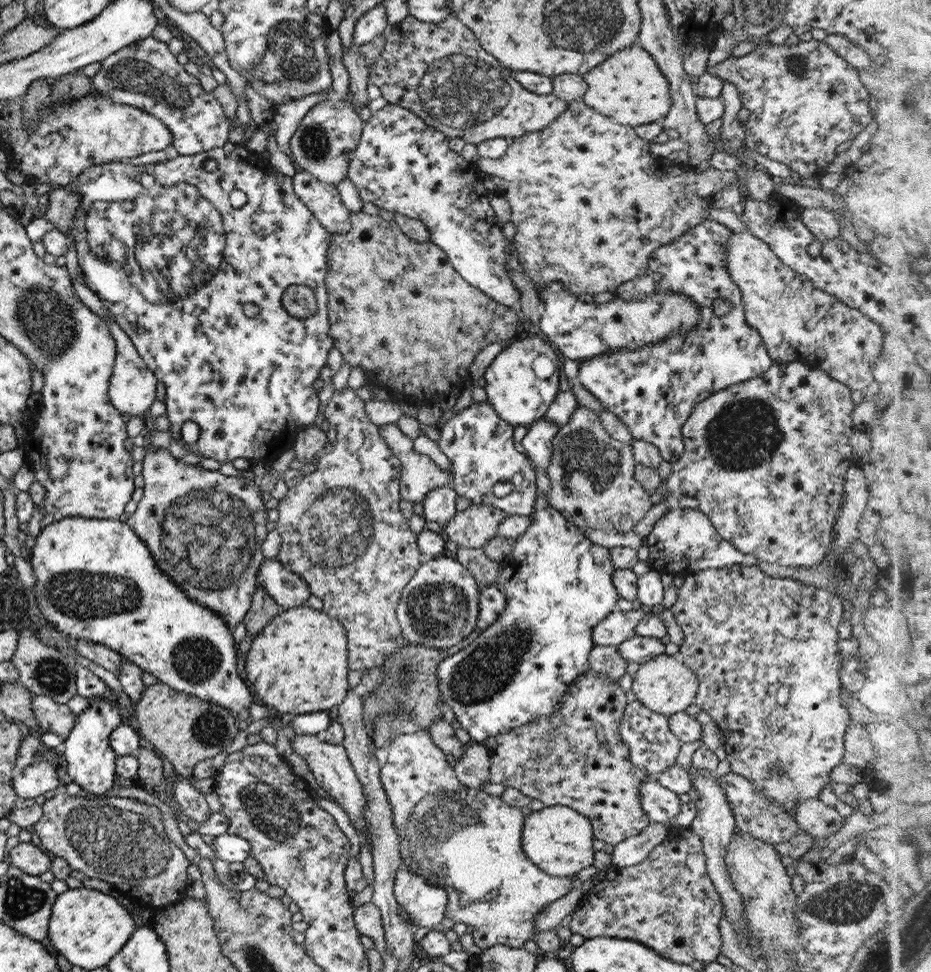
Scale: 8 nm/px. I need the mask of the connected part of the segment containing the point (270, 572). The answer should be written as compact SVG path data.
M263 558L256 572L256 586L261 587L282 610L303 605L310 595L307 583L277 560Z

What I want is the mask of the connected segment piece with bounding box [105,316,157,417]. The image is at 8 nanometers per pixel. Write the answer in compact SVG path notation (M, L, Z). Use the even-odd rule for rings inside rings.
M108 316L108 318L105 318L105 322L107 322L108 331L113 337L116 346L112 375L107 389L109 402L119 413L142 417L147 412L147 408L153 404L153 400L155 400L157 380L146 367L144 360L137 354L126 333L119 328L118 324L114 323L113 317Z

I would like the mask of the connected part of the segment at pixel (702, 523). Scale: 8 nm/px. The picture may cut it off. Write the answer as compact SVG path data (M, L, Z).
M668 509L653 524L649 534L644 537L649 551L647 566L655 571L671 575L686 576L703 569L718 569L729 565L756 566L751 554L743 554L724 541L713 528L710 520L697 509Z

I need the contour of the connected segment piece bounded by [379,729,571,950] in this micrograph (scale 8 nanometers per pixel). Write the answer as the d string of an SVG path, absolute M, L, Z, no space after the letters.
M418 729L411 734L401 733L392 737L387 747L387 759L380 768L379 778L401 841L401 865L407 865L411 872L431 881L437 888L445 889L444 916L455 924L472 926L475 946L482 950L494 944L522 948L525 940L536 937L535 916L570 892L571 878L549 876L523 854L520 840L524 816L521 810L508 806L498 796L461 784L454 767L445 759L445 753L433 744L427 731Z

